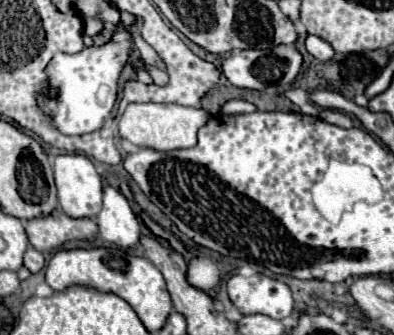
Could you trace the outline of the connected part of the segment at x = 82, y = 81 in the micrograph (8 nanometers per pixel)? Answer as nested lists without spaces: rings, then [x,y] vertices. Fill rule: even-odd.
[[[117,31],[111,41],[103,47],[85,47],[77,55],[57,53],[49,63],[49,83],[59,89],[59,97],[41,97],[45,113],[51,117],[53,125],[65,135],[91,133],[111,117],[111,109],[117,97],[117,79],[131,53],[129,33]]]

